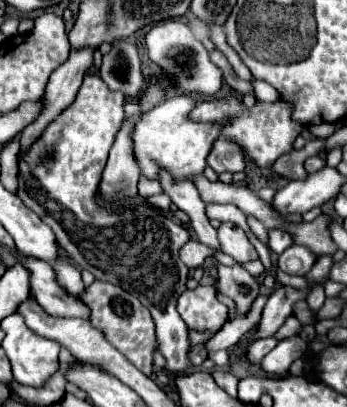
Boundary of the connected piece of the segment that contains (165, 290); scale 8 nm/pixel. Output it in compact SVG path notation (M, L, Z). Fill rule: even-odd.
M86 75L76 99L44 129L44 133L30 145L30 149L22 153L18 161L18 197L54 231L58 247L66 251L68 259L72 259L76 267L90 271L100 281L108 281L126 289L142 301L156 323L156 337L160 343L160 353L168 361L168 373L186 373L192 369L188 359L190 343L186 323L176 311L176 301L186 291L188 267L178 259L178 249L188 241L188 231L182 225L176 225L170 217L164 217L162 211L152 205L140 203L112 209L98 197L98 185L108 161L108 151L124 119L122 105L122 93L110 91L98 75Z

